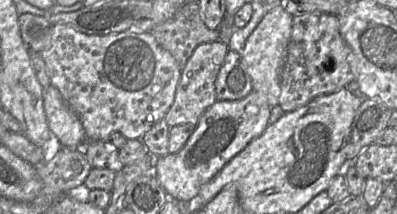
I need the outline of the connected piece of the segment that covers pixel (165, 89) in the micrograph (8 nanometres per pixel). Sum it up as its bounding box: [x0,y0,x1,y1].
[40,23,182,141]

